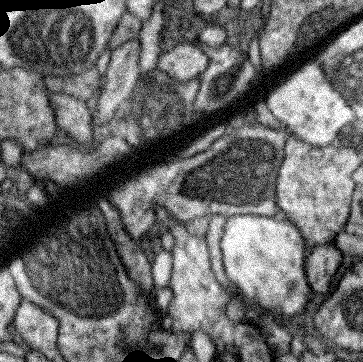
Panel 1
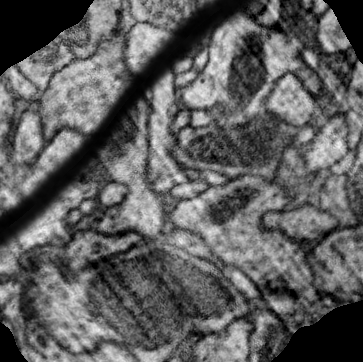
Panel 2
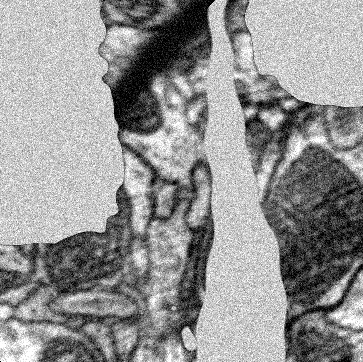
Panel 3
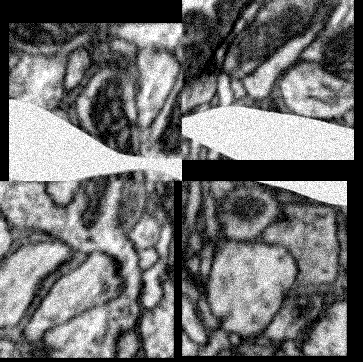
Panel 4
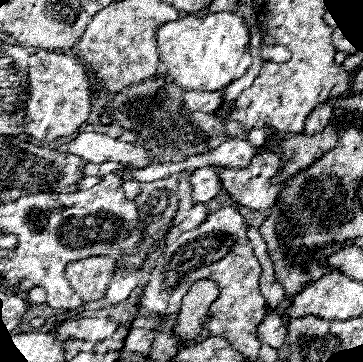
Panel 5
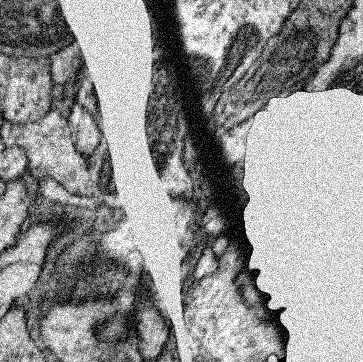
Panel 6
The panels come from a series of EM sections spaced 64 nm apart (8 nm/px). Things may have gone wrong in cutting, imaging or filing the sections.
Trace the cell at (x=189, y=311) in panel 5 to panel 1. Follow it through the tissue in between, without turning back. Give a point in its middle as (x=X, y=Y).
(x=74, y=117)

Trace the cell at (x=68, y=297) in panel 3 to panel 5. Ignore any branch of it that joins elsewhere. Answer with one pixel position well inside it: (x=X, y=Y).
(x=92, y=328)

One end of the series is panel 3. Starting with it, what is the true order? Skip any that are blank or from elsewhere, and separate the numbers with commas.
3, 1, 2, 5, 6, 4

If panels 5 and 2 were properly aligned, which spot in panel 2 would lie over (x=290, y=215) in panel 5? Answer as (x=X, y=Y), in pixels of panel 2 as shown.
(x=159, y=278)

